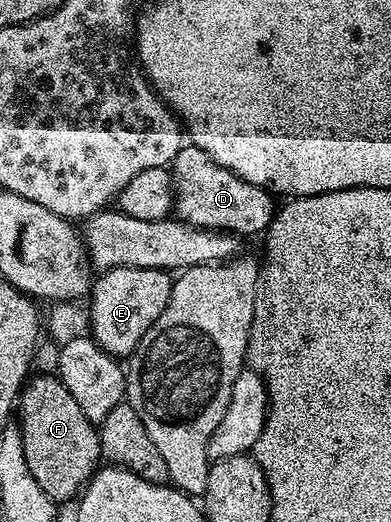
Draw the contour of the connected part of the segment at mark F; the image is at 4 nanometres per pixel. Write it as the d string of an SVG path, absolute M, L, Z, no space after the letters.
M36 374L25 383L18 397L18 420L19 416L22 451L34 482L53 502L75 501L102 464L97 425L82 414L70 390L52 374Z

